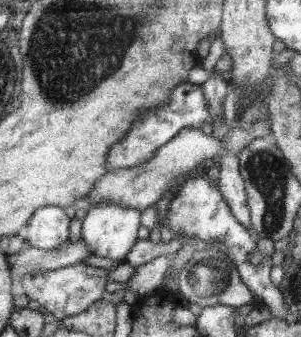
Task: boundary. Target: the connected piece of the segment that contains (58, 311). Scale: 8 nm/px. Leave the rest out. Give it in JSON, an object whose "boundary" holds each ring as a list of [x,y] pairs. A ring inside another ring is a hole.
{"boundary":[[[77,263],[57,270],[39,271],[23,275],[21,284],[25,294],[35,302],[39,302],[44,313],[53,314],[58,320],[85,312],[96,300],[103,296],[103,292],[112,286],[109,283],[109,272],[104,268],[97,268],[84,263]]]}

